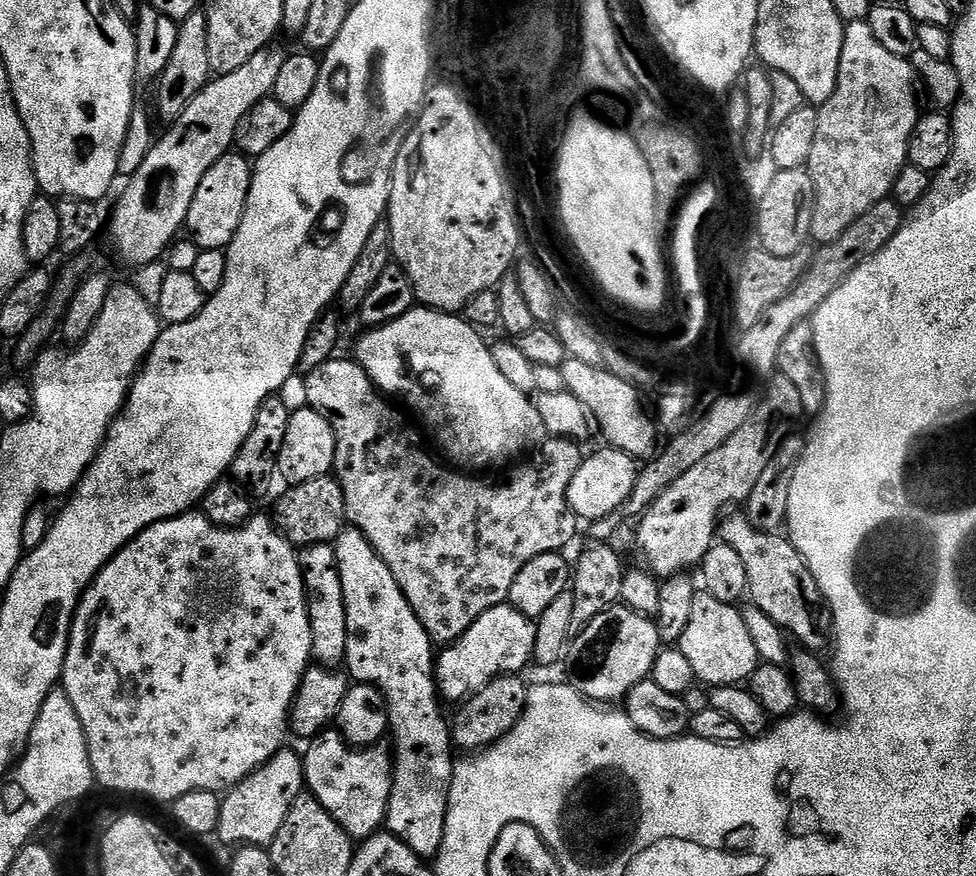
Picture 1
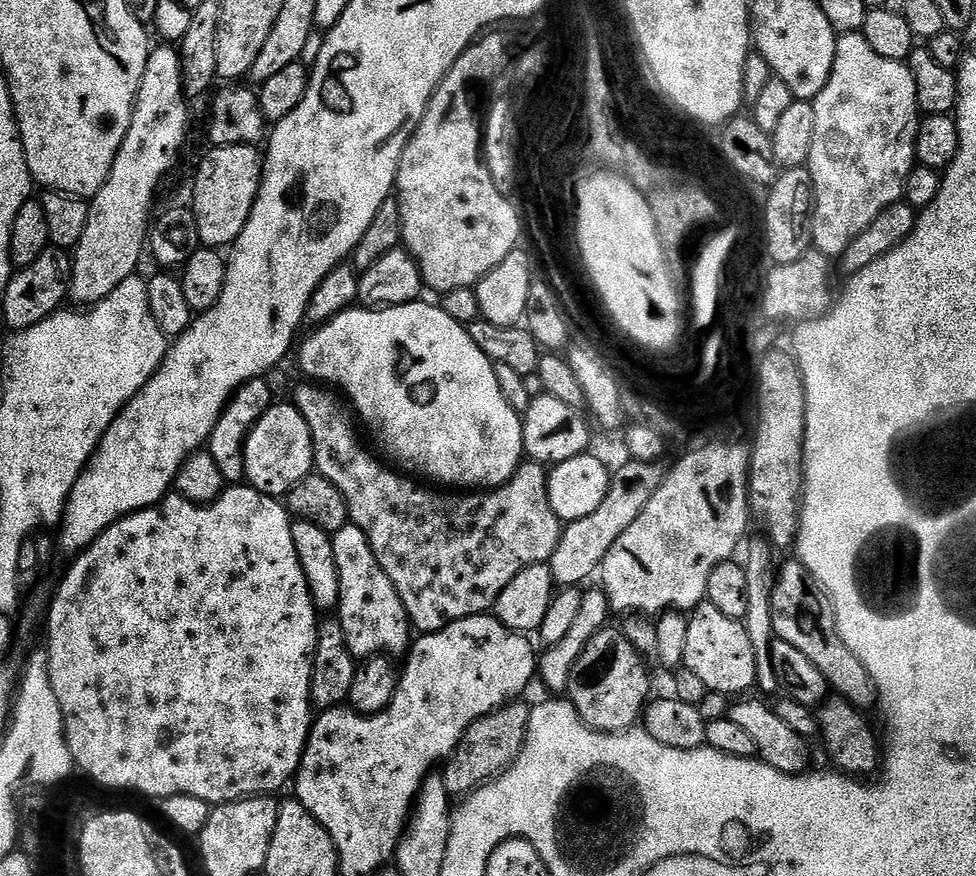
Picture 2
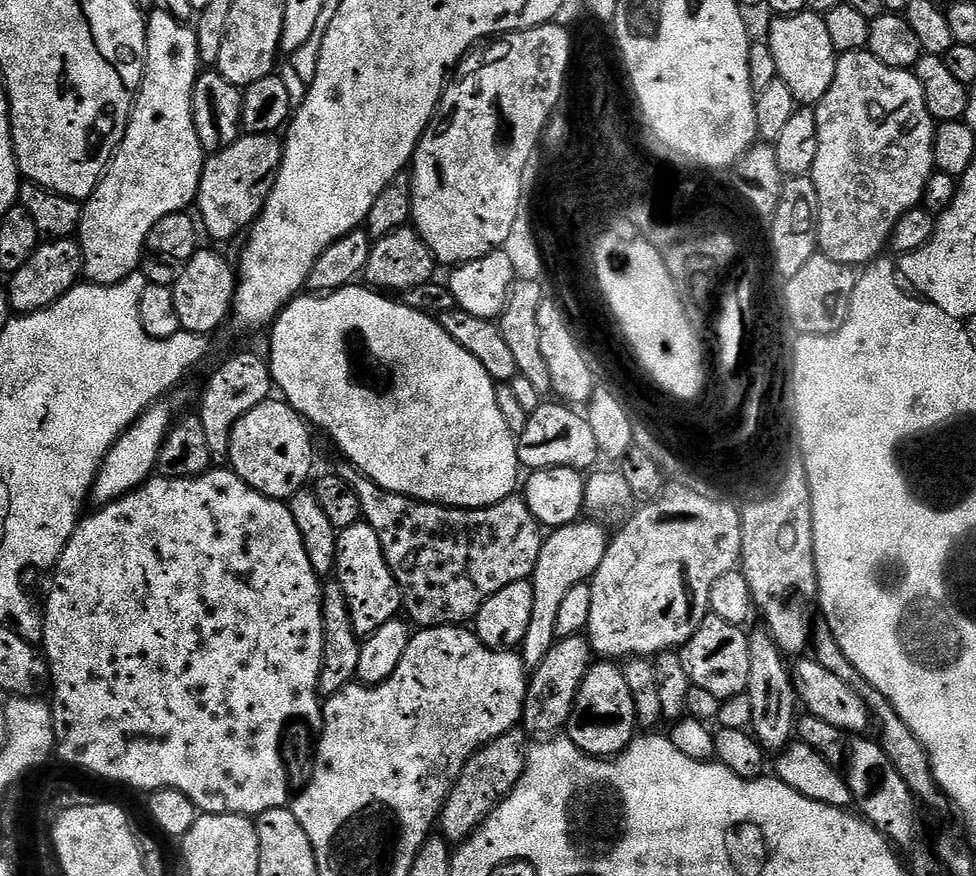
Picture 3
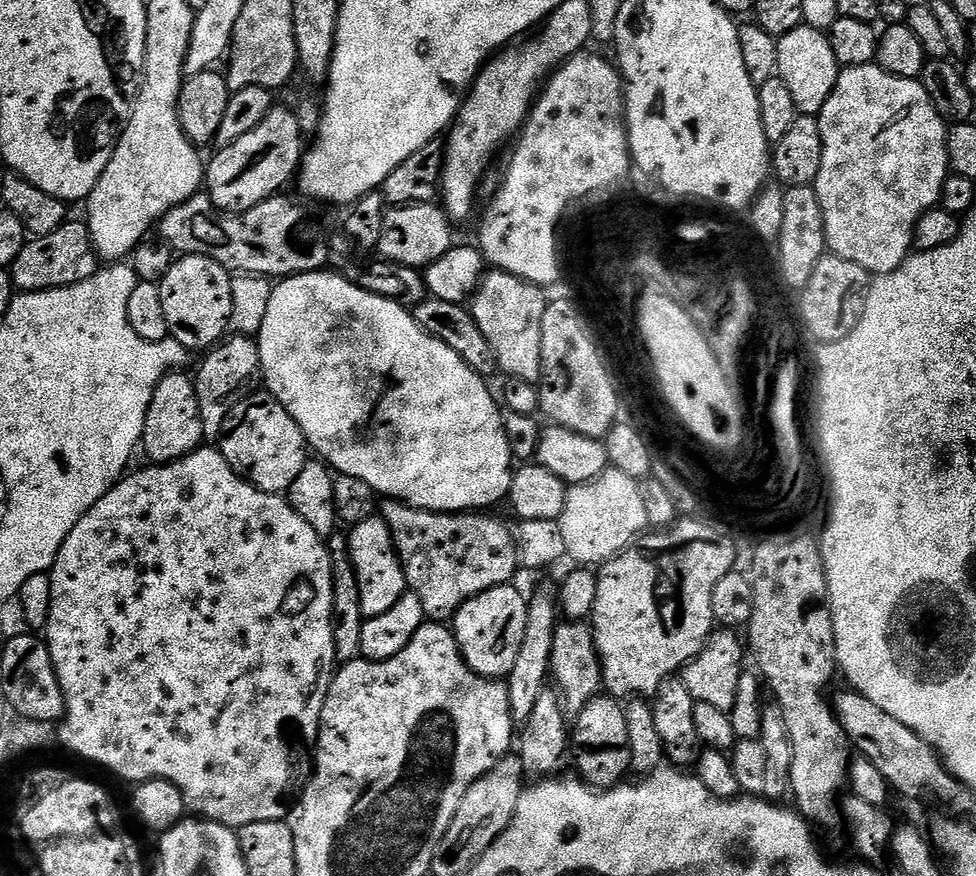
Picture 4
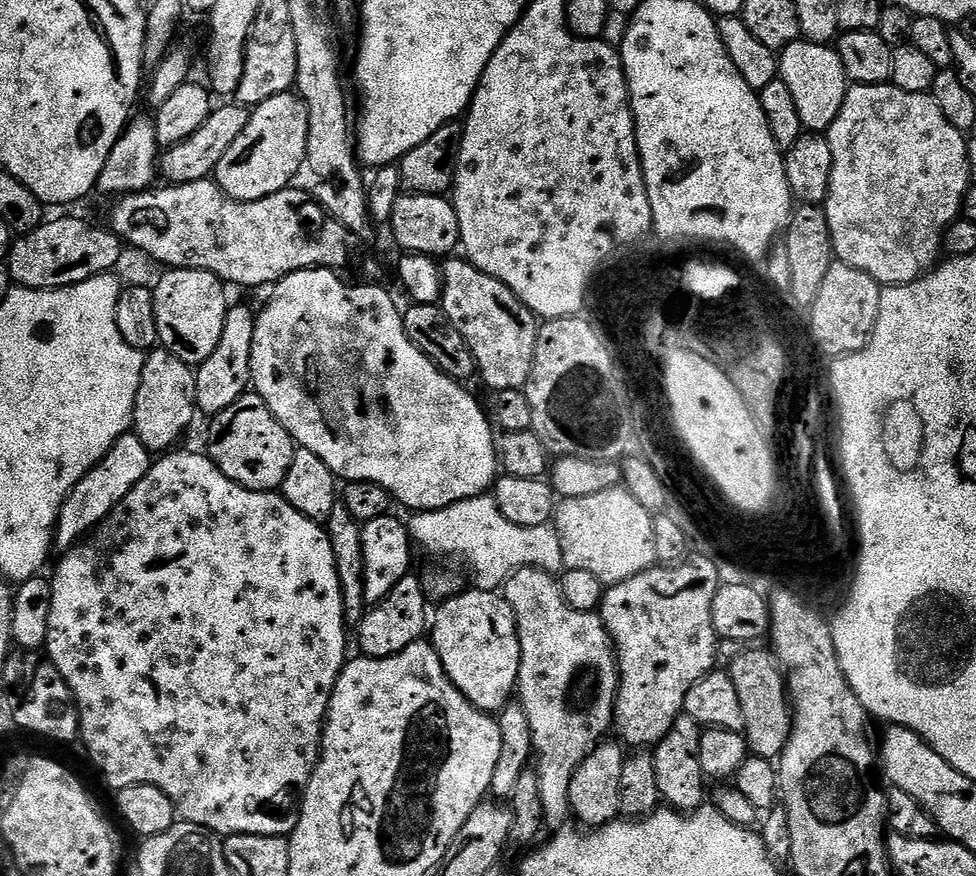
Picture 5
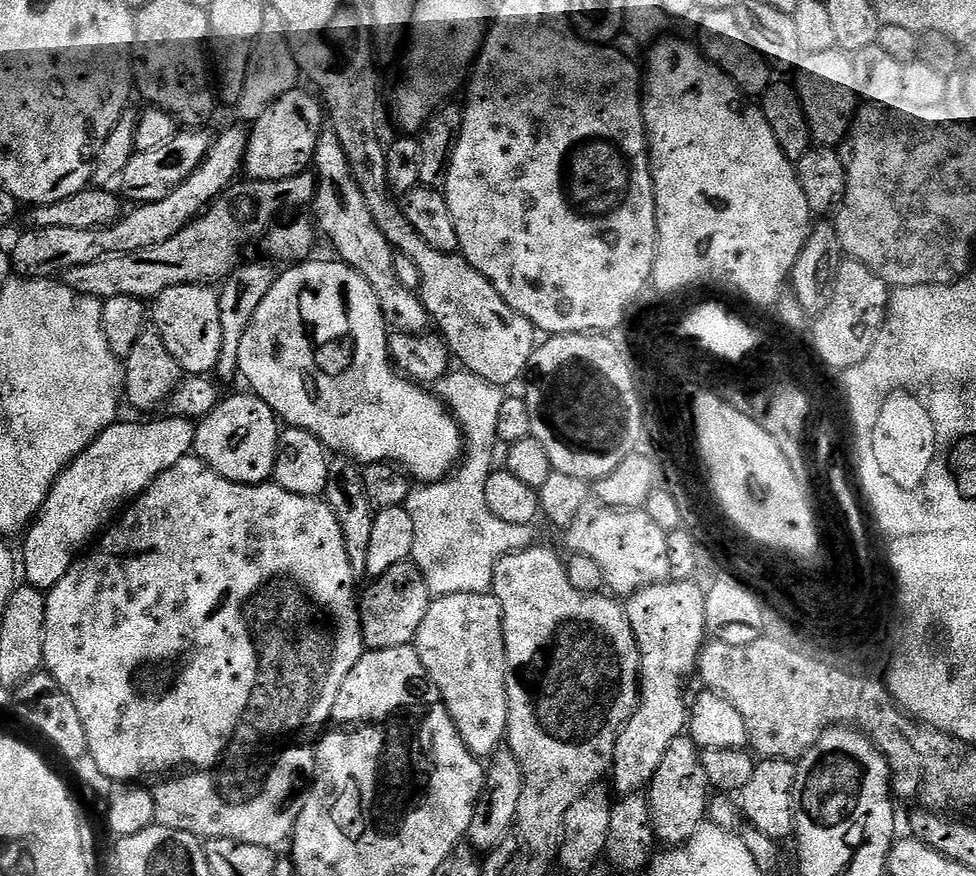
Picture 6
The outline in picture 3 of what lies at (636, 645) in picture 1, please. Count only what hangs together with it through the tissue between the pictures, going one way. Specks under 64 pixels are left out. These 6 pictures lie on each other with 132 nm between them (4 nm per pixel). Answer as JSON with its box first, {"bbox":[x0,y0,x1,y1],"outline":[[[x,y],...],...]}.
{"bbox":[567,662,637,758],"outline":[[[616,662],[593,663],[588,673],[584,675],[584,681],[576,695],[576,707],[573,708],[572,716],[568,719],[567,739],[574,741],[588,756],[615,758],[632,743],[637,732],[636,707],[634,706],[634,698],[630,694],[630,686],[626,686],[623,667]]]}

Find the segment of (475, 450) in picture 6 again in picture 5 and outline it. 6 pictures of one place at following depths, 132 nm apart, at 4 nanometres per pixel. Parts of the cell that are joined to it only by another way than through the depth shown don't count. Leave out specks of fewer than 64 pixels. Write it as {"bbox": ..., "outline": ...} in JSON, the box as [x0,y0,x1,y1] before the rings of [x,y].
{"bbox":[410,495,565,592],"outline":[[[495,495],[475,496],[454,502],[433,512],[418,512],[411,517],[410,531],[413,541],[432,556],[453,556],[472,571],[475,587],[482,592],[503,589],[507,580],[519,568],[540,568],[544,572],[559,574],[565,571],[562,541],[551,523],[542,526],[514,526],[502,514]]]}

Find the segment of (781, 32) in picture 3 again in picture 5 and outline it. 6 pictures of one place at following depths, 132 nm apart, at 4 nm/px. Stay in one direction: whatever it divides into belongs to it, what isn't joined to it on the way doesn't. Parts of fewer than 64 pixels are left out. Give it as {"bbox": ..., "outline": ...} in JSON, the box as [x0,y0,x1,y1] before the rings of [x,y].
{"bbox":[778,38,850,133],"outline":[[[803,38],[795,40],[779,53],[778,76],[786,82],[786,86],[790,86],[790,95],[798,105],[798,118],[802,118],[805,129],[809,132],[827,133],[834,118],[838,118],[838,110],[842,110],[842,102],[850,87],[842,58],[835,47],[815,44]]]}

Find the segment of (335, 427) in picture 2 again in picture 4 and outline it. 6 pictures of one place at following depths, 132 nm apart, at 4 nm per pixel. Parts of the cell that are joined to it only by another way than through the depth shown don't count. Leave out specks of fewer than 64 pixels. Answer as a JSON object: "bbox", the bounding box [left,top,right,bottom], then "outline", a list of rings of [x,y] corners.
{"bbox":[378,500,518,621],"outline":[[[388,500],[387,502],[381,503],[378,508],[378,514],[384,519],[386,526],[390,526],[390,534],[394,538],[396,553],[402,562],[404,573],[406,574],[408,591],[418,594],[418,602],[422,602],[422,610],[429,621],[451,621],[452,617],[456,615],[456,611],[459,610],[466,601],[475,596],[482,595],[486,590],[509,583],[509,581],[513,579],[511,576],[516,572],[516,564],[518,568],[518,549],[516,547],[516,538],[513,529],[511,527],[508,529],[498,517],[492,516],[496,514],[485,514],[480,510],[470,512],[431,512],[430,510],[422,510],[421,508],[415,508],[409,504],[404,504],[401,500]]]}

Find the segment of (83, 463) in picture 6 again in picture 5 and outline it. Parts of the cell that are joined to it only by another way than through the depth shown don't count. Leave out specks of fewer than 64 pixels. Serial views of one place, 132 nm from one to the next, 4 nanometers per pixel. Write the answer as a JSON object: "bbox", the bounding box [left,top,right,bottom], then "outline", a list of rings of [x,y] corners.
{"bbox":[55,434,153,550],"outline":[[[135,434],[123,436],[102,458],[102,462],[98,462],[98,466],[91,468],[86,478],[82,478],[82,482],[74,486],[74,490],[66,498],[56,523],[55,547],[67,550],[81,543],[97,524],[111,514],[114,506],[118,506],[118,502],[122,502],[122,498],[130,494],[132,487],[142,482],[144,475],[152,469],[153,463],[153,453],[149,452],[146,446],[142,446]]]}

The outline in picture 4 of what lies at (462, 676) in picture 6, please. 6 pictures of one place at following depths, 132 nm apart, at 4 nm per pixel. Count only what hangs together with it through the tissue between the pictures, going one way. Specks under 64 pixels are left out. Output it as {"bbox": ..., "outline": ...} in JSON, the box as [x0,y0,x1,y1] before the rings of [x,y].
{"bbox":[450,583,528,680],"outline":[[[511,583],[486,590],[466,601],[450,621],[453,636],[460,647],[460,657],[480,676],[500,680],[514,670],[514,658],[522,647],[528,621],[528,600]]]}

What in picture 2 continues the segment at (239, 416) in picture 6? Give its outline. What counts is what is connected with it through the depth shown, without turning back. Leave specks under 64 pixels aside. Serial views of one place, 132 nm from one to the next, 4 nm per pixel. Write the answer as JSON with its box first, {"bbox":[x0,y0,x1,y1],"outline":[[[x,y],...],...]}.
{"bbox":[244,403,316,498],"outline":[[[295,403],[275,404],[265,407],[249,429],[244,443],[244,480],[262,494],[284,498],[298,482],[313,475],[316,442],[311,426]]]}

